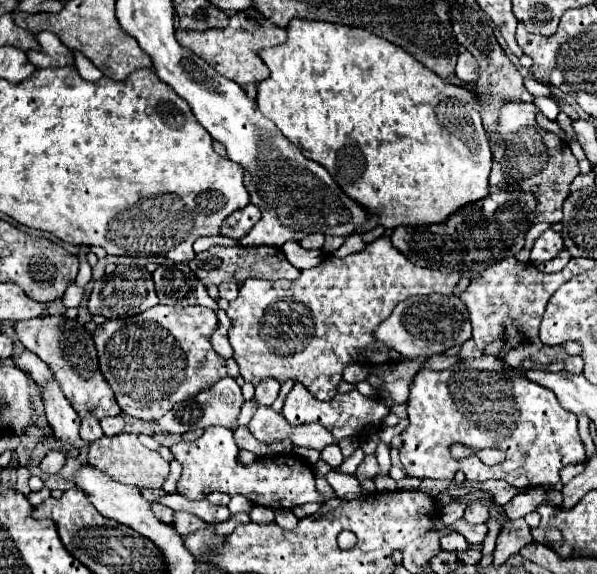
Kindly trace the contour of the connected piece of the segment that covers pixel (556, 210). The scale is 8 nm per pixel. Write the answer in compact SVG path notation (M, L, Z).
M508 103L500 109L498 133L502 135L504 145L490 143L494 153L490 185L492 189L512 189L508 185L518 185L522 191L534 191L538 195L538 215L534 221L560 223L562 203L568 197L572 179L578 175L578 161L566 141L538 125L536 111L538 107L534 103Z

